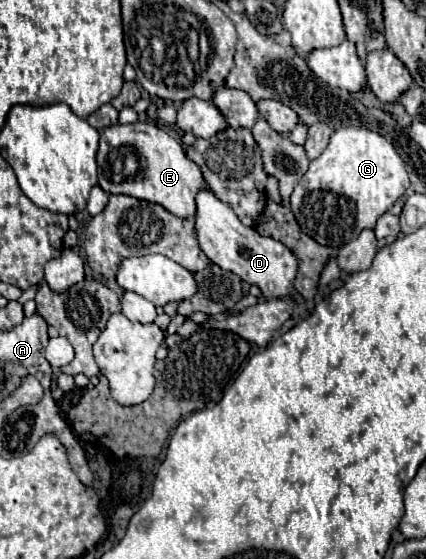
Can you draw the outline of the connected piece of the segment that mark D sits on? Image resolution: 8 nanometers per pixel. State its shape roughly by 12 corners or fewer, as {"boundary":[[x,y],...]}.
{"boundary":[[211,191],[195,231],[221,269],[265,299],[295,297],[297,257]]}

